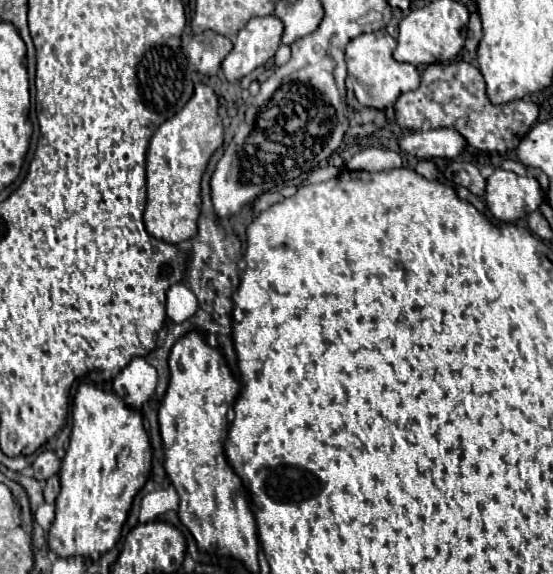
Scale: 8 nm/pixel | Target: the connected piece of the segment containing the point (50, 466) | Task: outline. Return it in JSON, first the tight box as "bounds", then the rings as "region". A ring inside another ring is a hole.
{"bounds":[32,451,60,481],"region":[[[44,451],[40,453],[34,463],[32,463],[32,469],[34,469],[34,479],[36,481],[46,481],[48,477],[52,477],[56,471],[58,471],[60,463],[56,459],[56,455],[52,451]]]}

